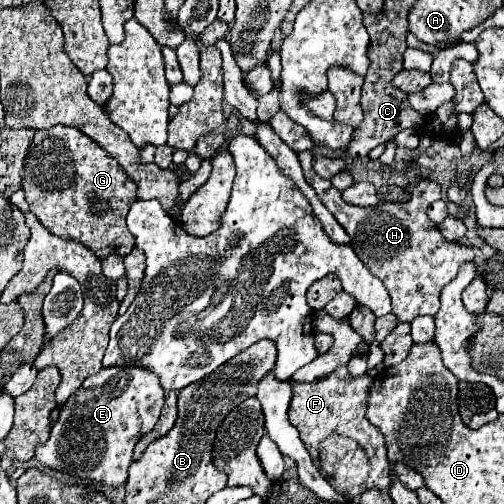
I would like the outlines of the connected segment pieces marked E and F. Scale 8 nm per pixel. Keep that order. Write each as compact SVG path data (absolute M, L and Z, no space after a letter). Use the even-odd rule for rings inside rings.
M102 368L88 376L74 396L60 406L60 418L52 426L48 442L36 446L34 458L52 470L92 480L106 488L122 486L132 464L132 450L144 432L158 422L164 406L164 390L158 376L144 368Z
M340 366L330 376L314 384L296 384L290 402L290 422L298 428L320 474L332 482L336 492L346 500L358 498L364 490L388 490L392 482L392 466L386 458L382 434L366 420L366 402L370 398L372 378L368 374L352 378L346 366ZM338 440L338 442L326 442Z

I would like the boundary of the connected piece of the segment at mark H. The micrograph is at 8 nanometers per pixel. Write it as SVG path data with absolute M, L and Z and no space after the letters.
M310 150L300 152L298 158L302 162L306 182L316 190L322 204L346 230L358 258L362 258L368 270L384 282L392 298L392 312L398 316L398 322L412 322L416 316L424 314L434 316L440 308L438 296L442 288L454 280L454 276L462 268L462 262L474 260L474 250L470 246L448 242L440 234L436 224L426 216L428 206L442 196L440 184L432 180L422 180L412 190L412 196L406 202L384 202L374 208L358 208L346 204L342 200L342 192L336 190L330 180L320 178L312 170Z

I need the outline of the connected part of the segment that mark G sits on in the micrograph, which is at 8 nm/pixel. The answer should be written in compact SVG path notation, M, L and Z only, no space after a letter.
M70 126L38 130L24 168L22 188L30 210L50 232L80 240L100 260L110 254L126 256L132 252L134 236L126 228L126 214L136 200L136 184L92 138Z

